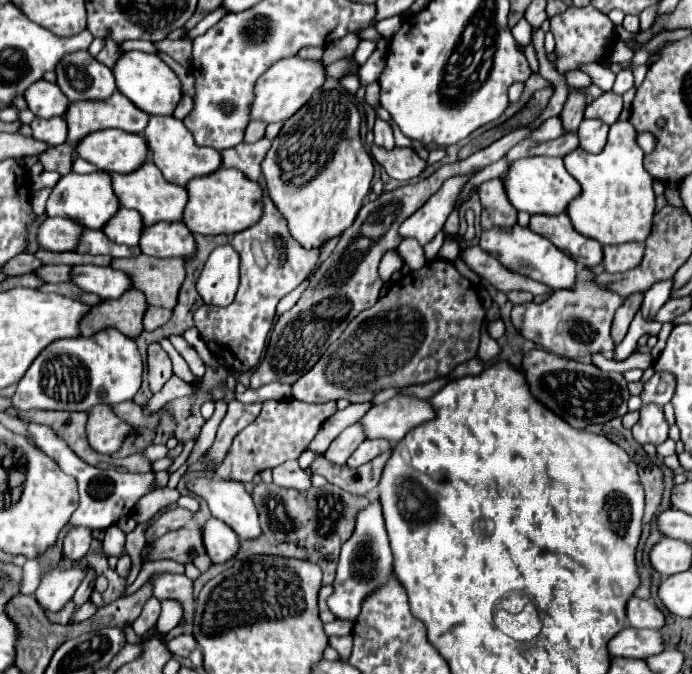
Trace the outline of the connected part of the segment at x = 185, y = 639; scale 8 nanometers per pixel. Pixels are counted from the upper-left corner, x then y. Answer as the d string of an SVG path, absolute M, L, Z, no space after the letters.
M184 633L180 637L174 637L170 639L168 643L162 639L162 643L166 645L166 649L172 653L172 655L180 655L180 657L188 657L188 653L196 647L196 641L192 637L192 633Z

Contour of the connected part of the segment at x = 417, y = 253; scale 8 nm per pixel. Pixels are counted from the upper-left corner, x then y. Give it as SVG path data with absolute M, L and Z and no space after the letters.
M407 238L397 247L398 254L402 257L404 264L412 271L422 268L426 263L423 247L413 238Z

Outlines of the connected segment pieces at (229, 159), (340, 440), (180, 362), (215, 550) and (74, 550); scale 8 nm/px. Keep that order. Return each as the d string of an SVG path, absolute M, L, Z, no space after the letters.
M262 137L256 143L240 143L232 149L224 149L224 151L220 151L222 167L234 167L234 169L242 171L248 179L258 181L262 175L260 163L266 157L268 149L270 149L270 141L266 137Z
M360 423L346 427L328 447L324 457L332 463L346 463L346 459L356 451L356 447L366 439L366 433Z
M168 338L162 339L162 341L159 343L161 347L168 353L172 361L173 373L188 384L195 384L198 381L198 378L192 374L188 364L180 353L174 348L170 340Z
M208 519L206 525L202 527L202 541L206 555L212 559L212 563L224 563L228 561L236 551L238 551L238 537L224 525L222 521Z
M72 527L68 531L68 535L64 537L64 555L72 557L72 561L84 557L90 549L90 541L92 541L92 531L90 529Z

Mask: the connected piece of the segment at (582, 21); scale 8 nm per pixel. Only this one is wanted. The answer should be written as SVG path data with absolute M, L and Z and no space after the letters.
M592 5L588 7L568 7L564 13L550 17L550 31L556 39L556 53L558 53L558 71L564 73L566 69L576 69L578 63L588 61L602 61L606 55L606 49L610 49L614 39L614 23L604 13L596 13Z

